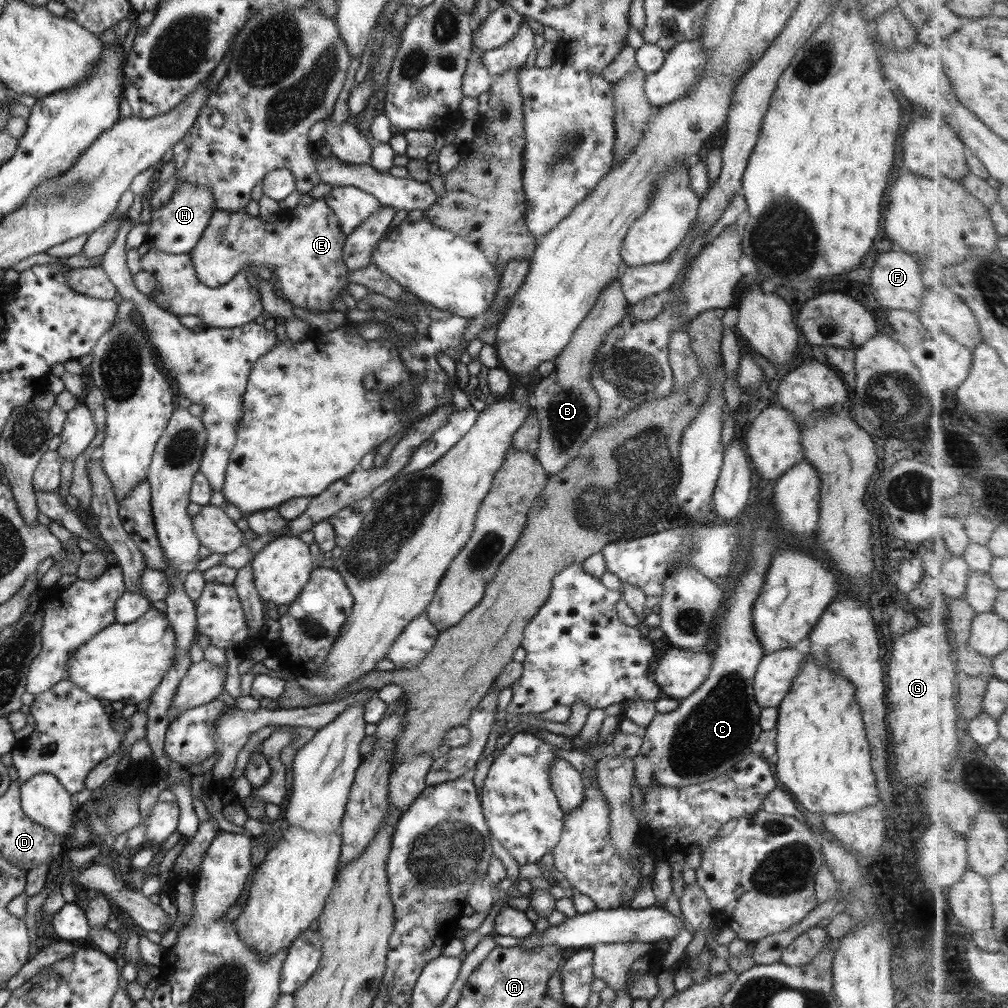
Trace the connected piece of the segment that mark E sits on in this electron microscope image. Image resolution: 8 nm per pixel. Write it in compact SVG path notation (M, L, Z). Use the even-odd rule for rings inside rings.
M300 193L299 201L293 209L280 212L275 219L267 222L261 220L259 216L248 215L245 208L237 212L223 212L215 209L189 253L195 276L201 284L217 288L229 282L240 270L245 272L246 265L253 264L267 279L274 281L275 286L281 290L283 298L291 306L298 306L304 310L313 308L319 312L329 311L333 300L336 298L341 300L341 292L346 292L343 287L348 284L347 267L342 260L342 246L346 237L343 236L337 224L339 221L325 201L321 197L314 198L307 193Z

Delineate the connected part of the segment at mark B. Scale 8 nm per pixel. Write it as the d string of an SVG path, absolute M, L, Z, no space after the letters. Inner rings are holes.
M615 278L599 292L593 308L575 327L569 343L559 355L553 357L553 371L534 387L530 400L535 418L539 420L540 433L537 450L533 456L538 460L547 477L563 471L564 467L576 458L583 442L595 429L599 397L591 389L589 372L595 352L603 344L603 336L625 316L625 306L627 306L626 300L618 278Z

